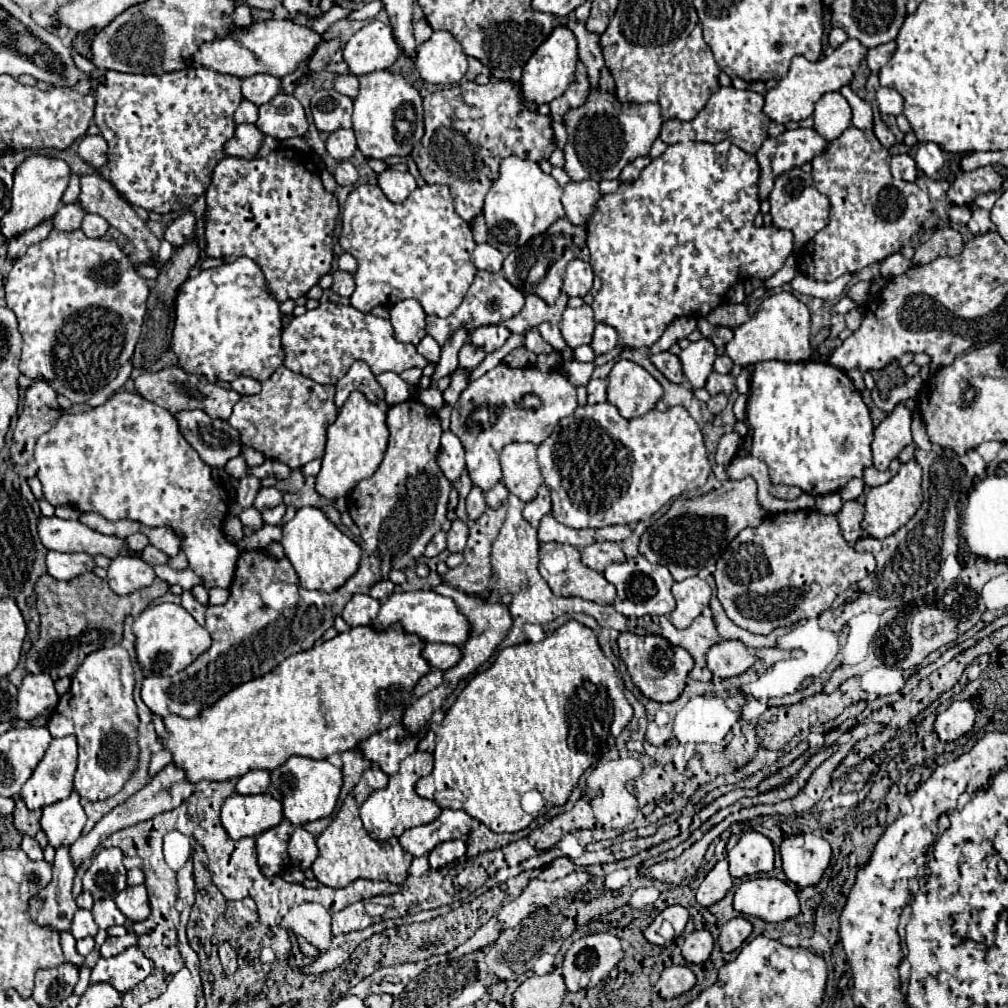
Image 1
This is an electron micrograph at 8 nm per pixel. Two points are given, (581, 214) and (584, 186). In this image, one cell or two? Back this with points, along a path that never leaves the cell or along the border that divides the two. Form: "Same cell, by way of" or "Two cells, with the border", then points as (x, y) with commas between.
Same cell, by way of (588, 200)

